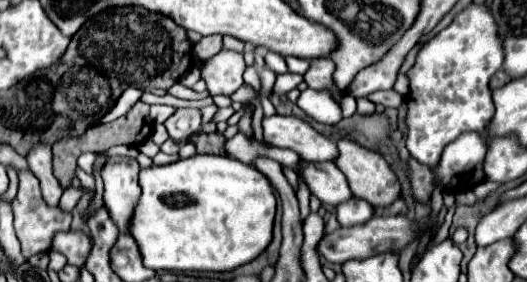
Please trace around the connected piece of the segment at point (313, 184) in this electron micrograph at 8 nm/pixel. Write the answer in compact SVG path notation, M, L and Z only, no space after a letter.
M301 161L299 175L311 195L315 195L321 203L337 205L351 197L347 179L335 165L309 165L309 161Z

